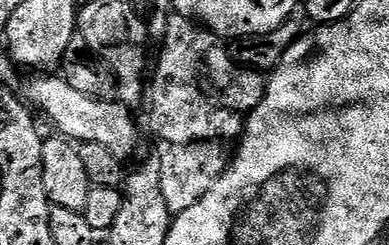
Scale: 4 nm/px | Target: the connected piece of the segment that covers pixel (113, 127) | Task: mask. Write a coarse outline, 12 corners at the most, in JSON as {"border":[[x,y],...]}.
{"border":[[60,75],[29,89],[60,136],[128,159],[134,110]]}

